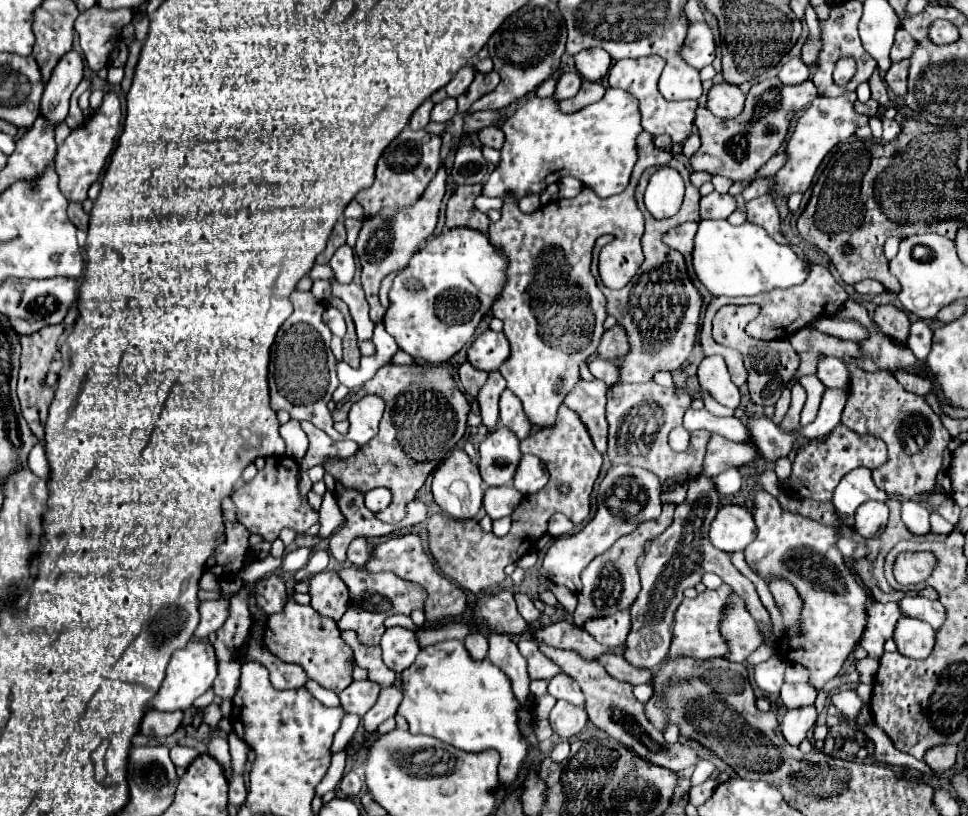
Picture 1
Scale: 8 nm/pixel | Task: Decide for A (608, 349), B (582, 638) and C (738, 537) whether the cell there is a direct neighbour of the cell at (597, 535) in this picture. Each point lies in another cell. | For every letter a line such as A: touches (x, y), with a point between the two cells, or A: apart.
A: apart
B: apart
C: apart

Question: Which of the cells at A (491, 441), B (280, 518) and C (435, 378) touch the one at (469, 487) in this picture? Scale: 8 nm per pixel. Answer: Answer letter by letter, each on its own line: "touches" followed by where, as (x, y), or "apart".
A: touches (480, 474)
B: apart
C: touches (448, 456)

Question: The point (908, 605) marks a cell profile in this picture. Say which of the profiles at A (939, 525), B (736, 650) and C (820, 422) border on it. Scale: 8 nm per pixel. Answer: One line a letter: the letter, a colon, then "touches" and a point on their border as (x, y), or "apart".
A: apart
B: apart
C: apart

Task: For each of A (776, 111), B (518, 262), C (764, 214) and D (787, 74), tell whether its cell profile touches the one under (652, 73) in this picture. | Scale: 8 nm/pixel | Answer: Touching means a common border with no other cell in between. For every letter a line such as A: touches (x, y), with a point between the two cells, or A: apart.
A: touches (694, 118)
B: touches (649, 132)
C: apart
D: apart

